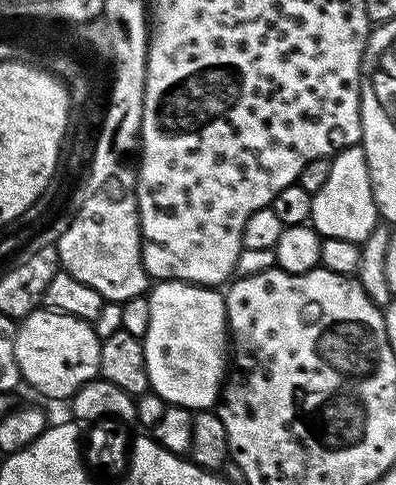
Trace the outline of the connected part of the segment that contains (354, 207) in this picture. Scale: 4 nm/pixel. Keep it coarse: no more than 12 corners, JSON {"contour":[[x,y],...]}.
{"contour":[[360,145],[333,155],[309,216],[322,239],[364,244],[379,223]]}

